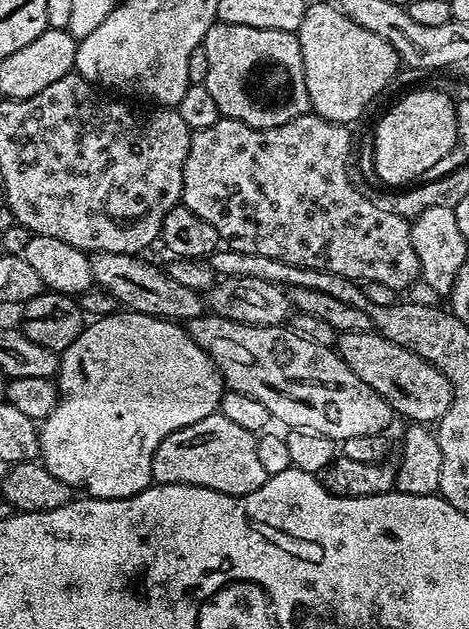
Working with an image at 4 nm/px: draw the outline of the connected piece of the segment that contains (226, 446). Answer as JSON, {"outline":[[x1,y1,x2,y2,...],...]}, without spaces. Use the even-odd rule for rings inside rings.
{"outline":[[214,411,190,426,174,430,154,450,152,478,158,484,189,484,218,490,231,496,245,496,268,481,265,468,258,459,257,433,230,422]]}

